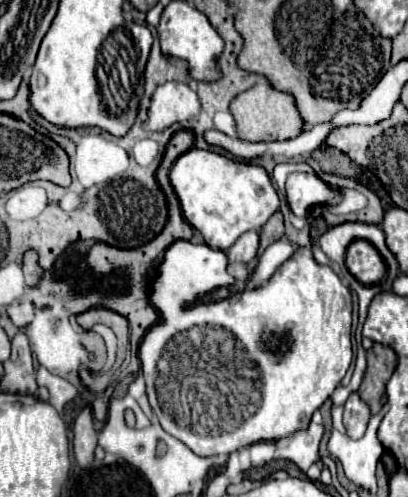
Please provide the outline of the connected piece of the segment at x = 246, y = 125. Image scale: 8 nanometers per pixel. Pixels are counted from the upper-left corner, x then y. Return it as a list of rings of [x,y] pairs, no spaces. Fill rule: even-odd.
[[[268,82],[256,84],[250,90],[238,94],[232,100],[230,110],[232,110],[234,118],[236,118],[240,138],[244,138],[248,142],[290,140],[290,138],[296,138],[304,130],[304,120],[298,114],[294,96],[292,94],[286,94],[286,92],[280,92],[280,90],[274,90]]]

